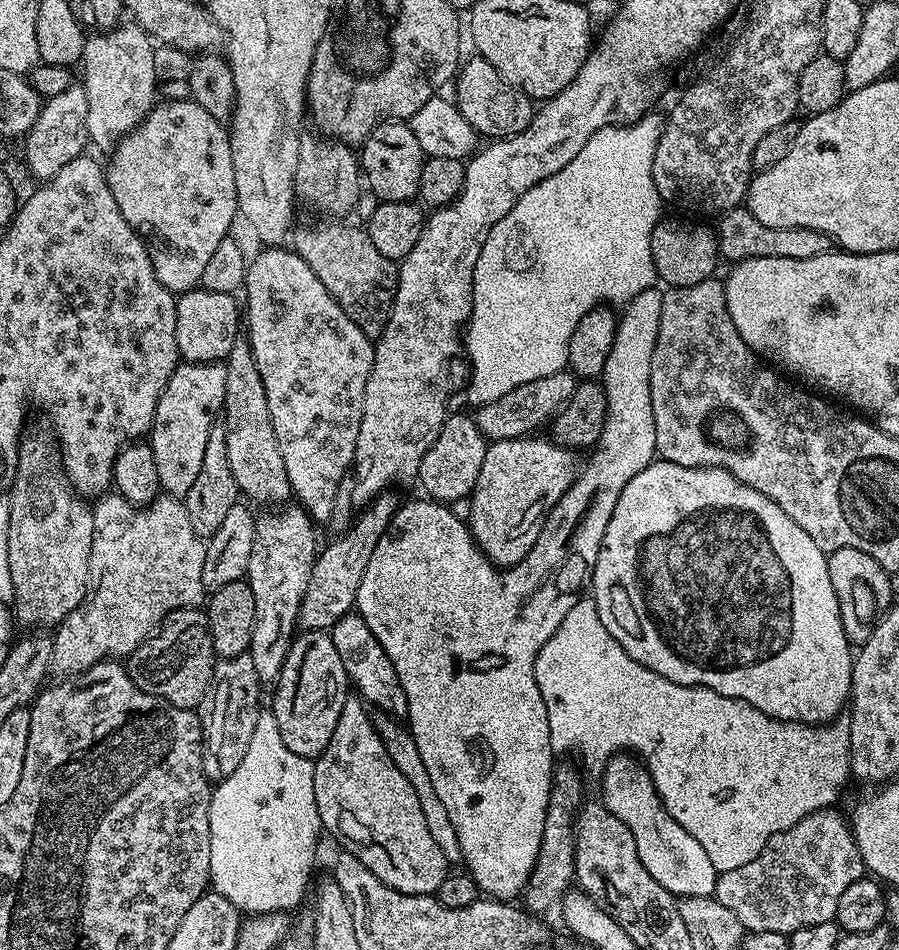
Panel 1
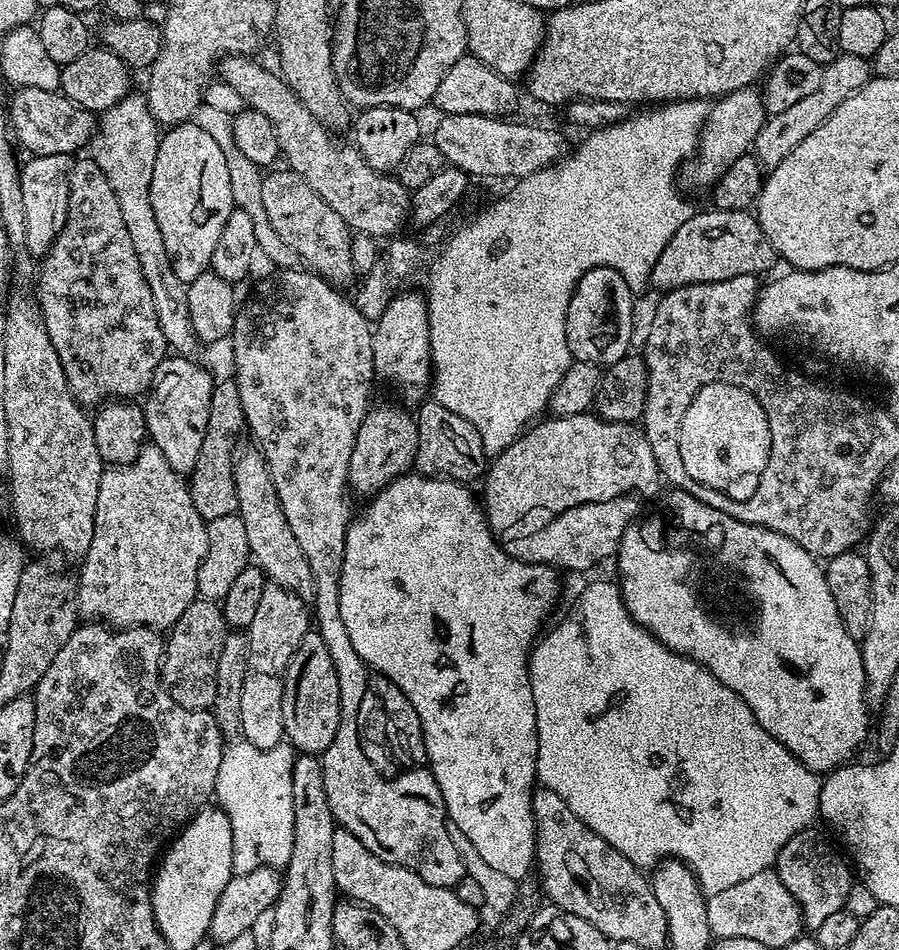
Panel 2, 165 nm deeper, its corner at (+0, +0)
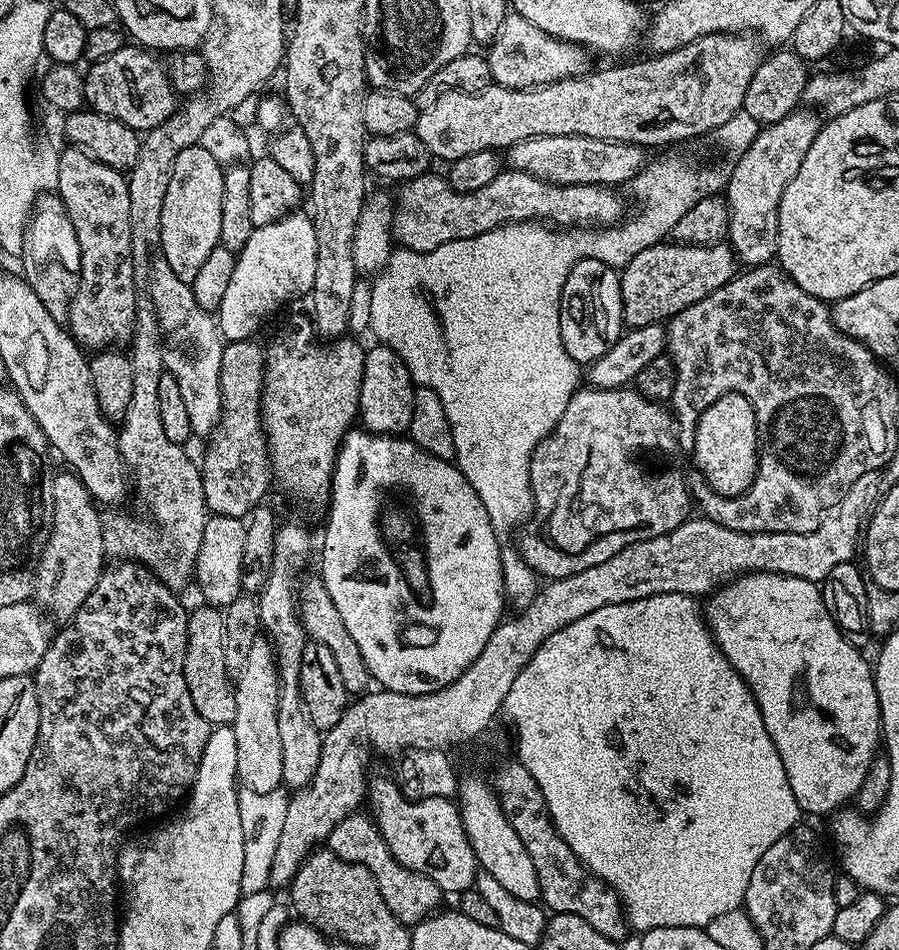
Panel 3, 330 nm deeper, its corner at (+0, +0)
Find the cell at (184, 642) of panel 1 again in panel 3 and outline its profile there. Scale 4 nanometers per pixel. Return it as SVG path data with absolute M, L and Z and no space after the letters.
M199 606L192 608L188 614L188 645L186 646L186 658L184 659L184 677L186 678L186 690L190 690L190 702L194 702L194 710L206 718L206 722L213 726L230 726L234 722L234 702L236 694L233 681L226 666L226 654L222 652L222 633L224 617L223 611L211 606Z

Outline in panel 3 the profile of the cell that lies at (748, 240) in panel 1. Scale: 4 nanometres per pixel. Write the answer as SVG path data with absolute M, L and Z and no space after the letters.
M661 242L642 250L642 254L634 254L634 258L625 264L620 272L620 289L622 290L622 314L628 328L641 328L651 324L664 324L686 310L686 306L694 306L694 302L702 302L706 294L714 294L726 282L737 275L738 261L735 252L727 243L719 244L677 244Z

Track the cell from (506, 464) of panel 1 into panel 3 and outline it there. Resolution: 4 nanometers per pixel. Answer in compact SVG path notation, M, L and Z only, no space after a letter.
M591 386L581 387L572 397L566 406L566 414L562 414L562 418L558 422L558 426L544 439L539 446L534 450L532 461L530 462L530 486L532 487L532 507L534 515L529 519L528 523L519 529L518 537L520 536L520 544L518 543L518 556L522 561L525 560L529 564L531 571L537 577L547 578L548 580L561 580L570 574L578 574L582 570L590 570L590 566L598 566L602 562L606 562L606 558L614 558L614 554L618 554L618 550L626 550L626 546L630 546L634 542L642 542L646 538L658 538L662 534L666 534L670 530L674 530L678 525L683 524L685 520L689 519L691 508L694 508L694 496L690 491L690 484L688 488L688 480L684 477L684 468L680 465L680 444L676 441L676 436L672 433L672 420L667 407L661 406L655 400L647 400L640 392L637 392L635 387L625 386L622 388L593 388Z

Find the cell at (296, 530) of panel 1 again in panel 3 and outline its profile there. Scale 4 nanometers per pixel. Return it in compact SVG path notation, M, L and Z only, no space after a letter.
M258 638L250 646L246 666L235 673L234 738L238 741L238 780L250 790L266 793L282 784L282 745L278 735L278 696L280 671L276 668L276 655L267 639Z

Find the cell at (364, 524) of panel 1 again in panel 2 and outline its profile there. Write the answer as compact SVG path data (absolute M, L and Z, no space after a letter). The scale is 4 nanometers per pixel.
M403 403L376 404L369 407L358 438L354 438L354 451L350 453L348 471L349 489L363 498L371 498L399 476L407 476L416 467L418 454L418 426L415 415Z

